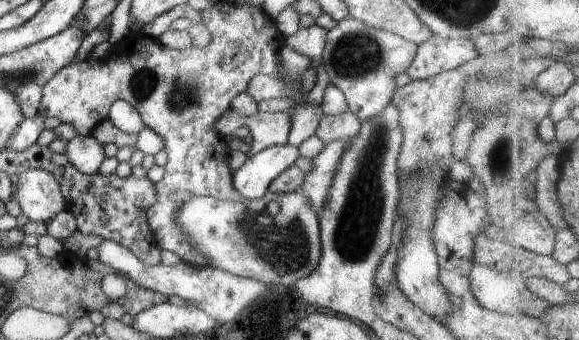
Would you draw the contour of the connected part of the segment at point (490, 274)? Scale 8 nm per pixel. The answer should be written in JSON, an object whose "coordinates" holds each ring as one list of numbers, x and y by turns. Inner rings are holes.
{"coordinates":[[472,264,468,283,470,283,472,297,474,297,478,305,504,315,529,315,542,319,546,315,546,311,553,306,548,300,536,295,527,286,525,278,514,279,514,277,508,277,503,272,498,273,492,267,486,267,485,265]]}

